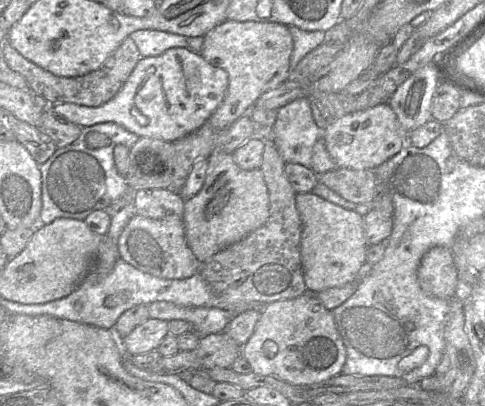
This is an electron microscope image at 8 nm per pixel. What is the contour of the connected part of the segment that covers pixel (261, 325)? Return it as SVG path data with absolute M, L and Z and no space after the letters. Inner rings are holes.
M306 291L298 297L261 306L259 320L252 335L242 346L241 356L249 362L252 372L256 374L277 377L293 385L310 385L340 374L347 351L336 328L332 312L320 303L314 293Z

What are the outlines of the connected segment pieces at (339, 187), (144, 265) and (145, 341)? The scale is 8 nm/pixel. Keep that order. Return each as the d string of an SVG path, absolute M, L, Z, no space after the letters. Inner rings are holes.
M336 168L320 175L318 182L356 205L371 204L377 195L377 180L373 170Z
M171 214L162 219L135 215L118 239L119 256L135 268L163 279L186 279L200 270L201 262L190 249L181 215Z
M149 318L123 338L126 352L139 355L156 350L161 340L168 334L168 321Z

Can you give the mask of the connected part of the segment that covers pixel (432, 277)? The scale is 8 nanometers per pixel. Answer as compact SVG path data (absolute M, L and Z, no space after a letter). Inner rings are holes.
M434 247L426 252L420 261L418 280L427 295L446 300L454 298L459 277L451 249Z

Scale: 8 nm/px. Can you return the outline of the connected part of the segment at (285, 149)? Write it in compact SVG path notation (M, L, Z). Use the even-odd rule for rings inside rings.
M298 98L277 110L271 139L286 163L311 168L313 147L321 138L307 98Z

